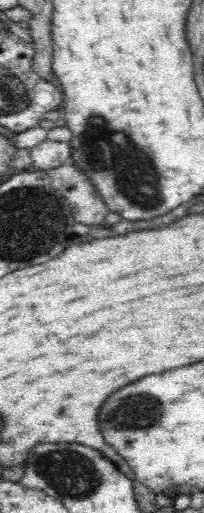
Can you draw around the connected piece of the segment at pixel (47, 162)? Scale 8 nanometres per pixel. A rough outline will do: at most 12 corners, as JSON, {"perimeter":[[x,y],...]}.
{"perimeter":[[46,139],[29,149],[33,168],[73,164],[70,143]]}

